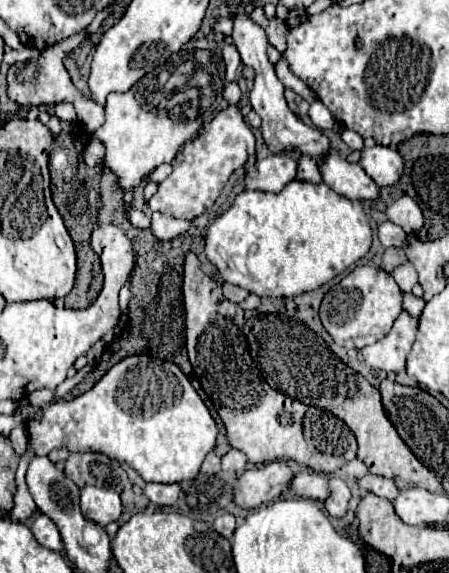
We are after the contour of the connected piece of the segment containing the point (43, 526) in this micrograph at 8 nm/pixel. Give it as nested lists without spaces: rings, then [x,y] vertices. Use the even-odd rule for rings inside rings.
[[[37,514],[37,518],[33,520],[31,524],[31,532],[35,534],[37,542],[45,548],[51,548],[55,552],[61,552],[63,548],[63,542],[61,542],[61,536],[59,536],[59,530],[57,526],[51,522],[51,518],[47,518],[45,514]]]

